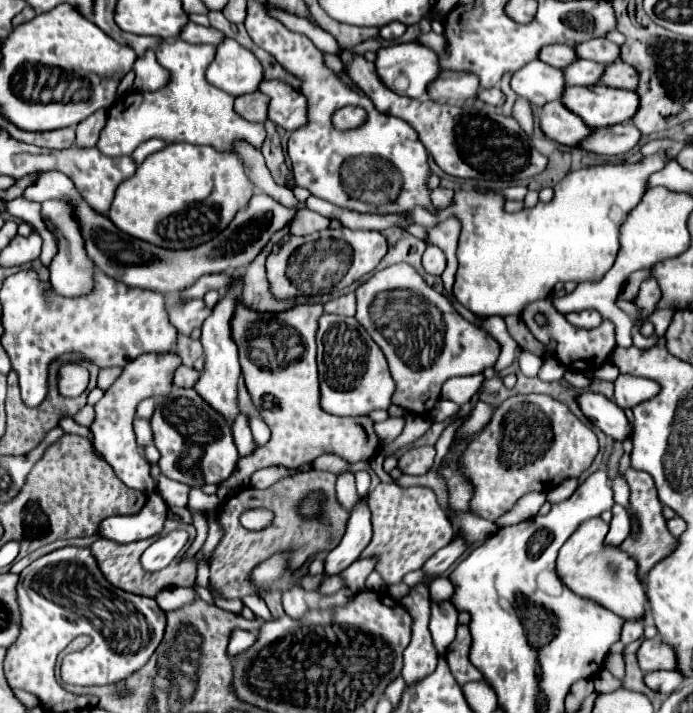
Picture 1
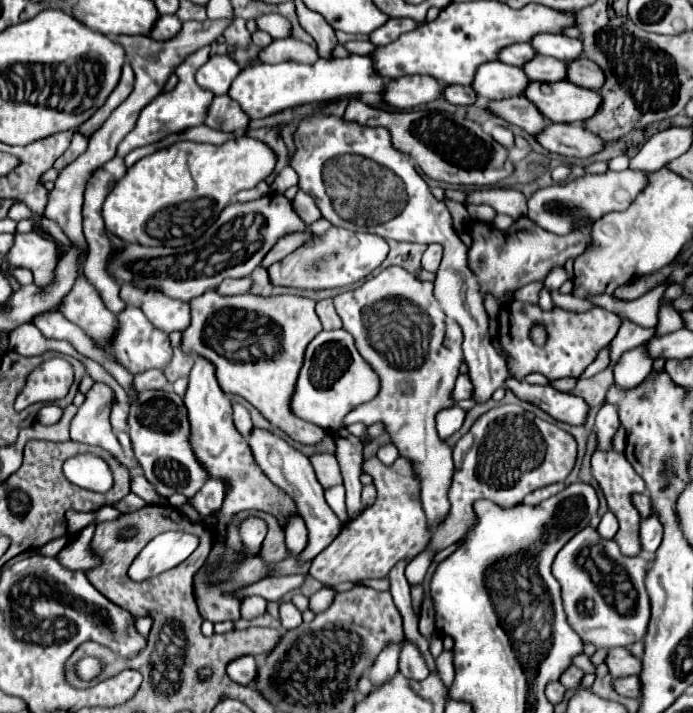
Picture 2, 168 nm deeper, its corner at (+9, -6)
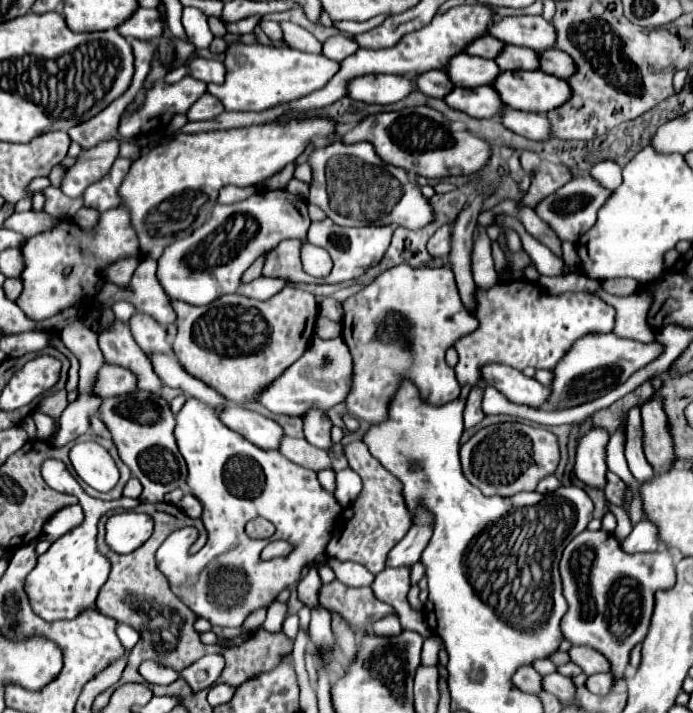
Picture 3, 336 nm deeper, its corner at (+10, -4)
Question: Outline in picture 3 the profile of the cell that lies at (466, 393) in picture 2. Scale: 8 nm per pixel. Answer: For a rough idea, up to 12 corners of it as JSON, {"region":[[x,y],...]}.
{"region":[[538,282],[476,288],[480,326],[454,346],[458,382],[500,362],[554,370],[616,310]]}

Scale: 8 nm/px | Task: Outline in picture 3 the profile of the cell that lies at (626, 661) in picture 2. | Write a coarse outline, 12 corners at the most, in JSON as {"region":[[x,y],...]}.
{"region":[[572,646],[570,662],[584,674],[610,672],[608,660],[590,646]]}

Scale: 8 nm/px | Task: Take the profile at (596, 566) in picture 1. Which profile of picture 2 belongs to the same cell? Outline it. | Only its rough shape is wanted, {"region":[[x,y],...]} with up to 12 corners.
{"region":[[595,528],[557,554],[573,630],[631,646],[649,624],[647,560]]}

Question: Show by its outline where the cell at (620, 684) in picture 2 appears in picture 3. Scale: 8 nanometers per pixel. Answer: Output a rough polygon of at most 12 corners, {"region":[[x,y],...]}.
{"region":[[592,674],[586,688],[604,696],[612,688],[612,674]]}

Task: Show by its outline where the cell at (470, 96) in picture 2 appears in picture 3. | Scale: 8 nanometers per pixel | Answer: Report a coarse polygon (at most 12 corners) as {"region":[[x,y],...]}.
{"region":[[444,70],[416,74],[422,94],[444,98],[454,88]]}

